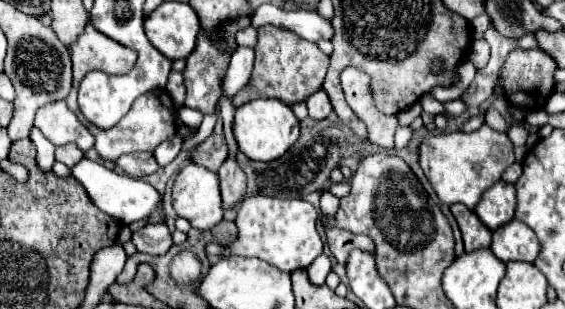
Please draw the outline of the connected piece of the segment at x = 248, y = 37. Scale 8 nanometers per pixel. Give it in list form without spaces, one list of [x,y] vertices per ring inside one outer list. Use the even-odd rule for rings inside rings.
[[[253,26],[241,30],[241,32],[237,34],[237,44],[239,44],[239,46],[249,46],[249,48],[253,48],[253,46],[257,44],[257,30],[255,30]]]

